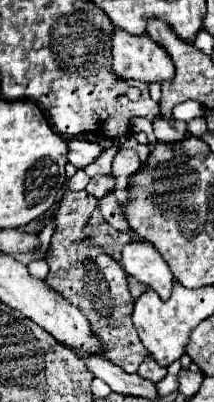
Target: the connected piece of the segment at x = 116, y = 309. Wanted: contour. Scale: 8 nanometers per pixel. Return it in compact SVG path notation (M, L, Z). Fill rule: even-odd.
M68 190L62 198L62 204L56 214L56 232L50 242L50 256L48 266L50 274L46 278L46 284L50 288L58 290L70 304L74 304L78 310L84 312L84 316L92 324L92 332L106 344L106 358L120 366L124 372L134 374L142 360L148 356L144 344L138 338L138 332L132 324L132 308L134 298L128 290L128 276L122 270L122 266L102 252L102 248L92 246L88 240L84 240L84 228L88 226L88 220L92 216L92 210L96 208L98 200L88 194L86 190L74 192Z

